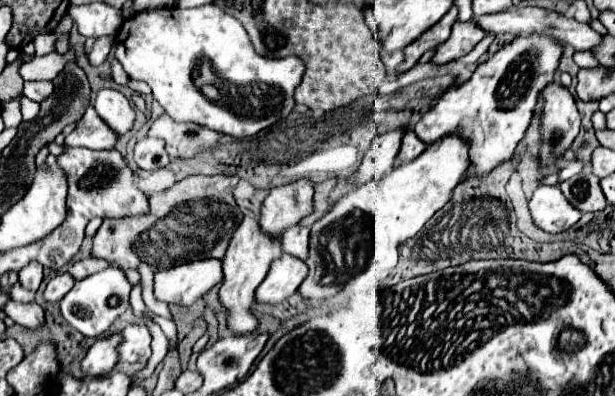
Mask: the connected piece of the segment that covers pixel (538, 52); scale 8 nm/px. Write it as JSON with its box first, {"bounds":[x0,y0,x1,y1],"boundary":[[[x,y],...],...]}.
{"bounds":[413,35,565,175],"boundary":[[[549,35],[515,37],[481,63],[467,83],[447,89],[435,105],[421,115],[413,131],[427,145],[443,135],[461,133],[463,139],[471,143],[471,165],[467,175],[489,173],[499,163],[511,159],[515,147],[525,137],[541,91],[555,81],[563,47],[565,45],[559,39]]]}

